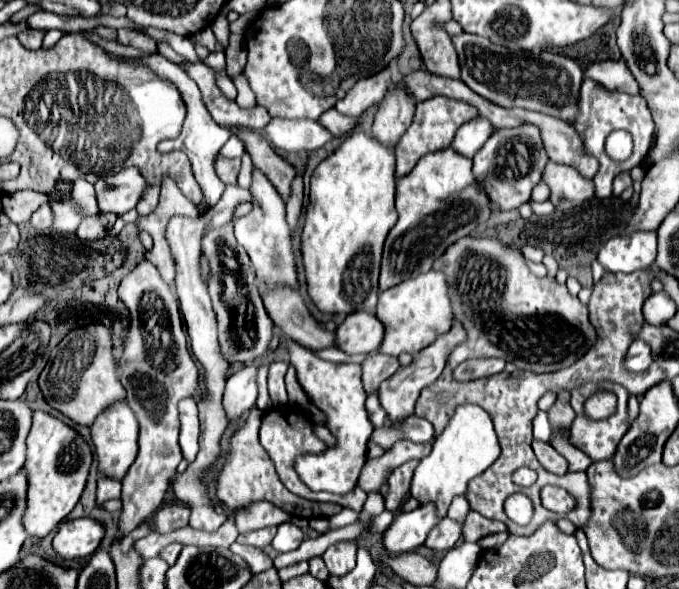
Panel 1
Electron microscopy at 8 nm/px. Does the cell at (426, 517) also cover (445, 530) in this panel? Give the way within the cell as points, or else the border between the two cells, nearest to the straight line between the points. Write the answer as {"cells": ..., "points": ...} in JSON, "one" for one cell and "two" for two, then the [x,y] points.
{"cells":"two","points":[[424,545],[427,536],[429,536],[429,532],[431,532],[431,530],[433,530],[433,528],[437,525],[437,522],[439,522],[440,518]]}

